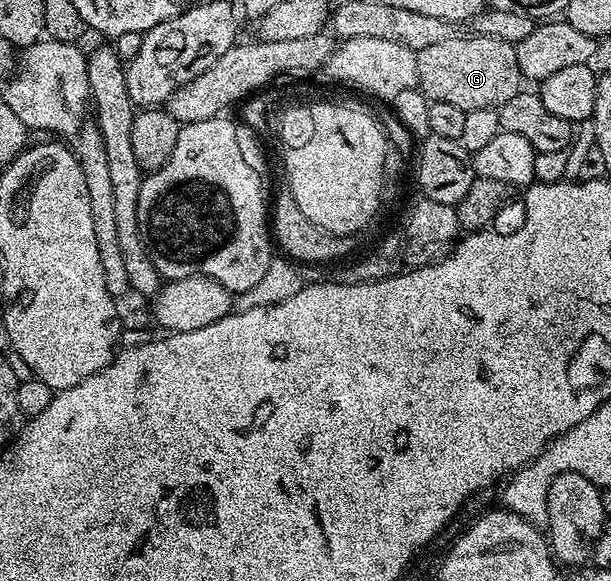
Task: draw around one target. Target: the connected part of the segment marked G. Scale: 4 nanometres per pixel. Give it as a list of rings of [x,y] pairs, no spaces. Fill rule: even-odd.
[[[448,35],[432,47],[417,50],[418,54],[418,88],[427,99],[440,103],[452,103],[461,109],[499,109],[512,95],[516,95],[524,85],[520,63],[516,61],[516,51],[511,42],[495,37],[454,37]]]

